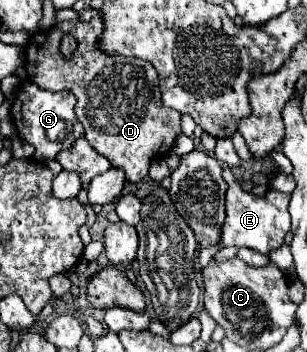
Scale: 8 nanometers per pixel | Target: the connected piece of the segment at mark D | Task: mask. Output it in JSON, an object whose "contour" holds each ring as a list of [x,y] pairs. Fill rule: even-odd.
{"contour":[[[92,18],[90,22],[62,22],[50,30],[40,30],[32,36],[32,40],[26,46],[26,72],[28,78],[38,84],[44,90],[70,90],[78,104],[76,104],[76,118],[86,130],[86,140],[110,160],[112,166],[122,168],[126,172],[128,182],[140,182],[150,168],[150,160],[164,156],[172,146],[174,140],[180,134],[180,112],[166,108],[160,100],[158,90],[158,74],[150,62],[138,60],[138,58],[124,58],[124,56],[108,56],[100,54],[94,48],[96,38],[102,34],[102,20]],[[64,34],[70,34],[76,38],[78,46],[72,54],[72,58],[64,60],[60,52],[60,38]]]}

